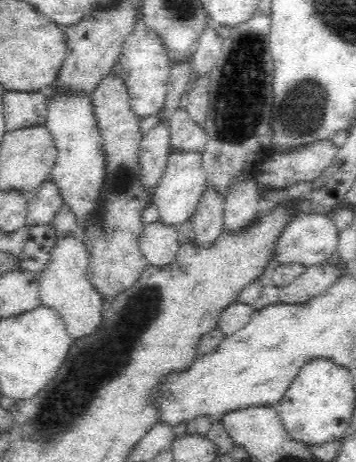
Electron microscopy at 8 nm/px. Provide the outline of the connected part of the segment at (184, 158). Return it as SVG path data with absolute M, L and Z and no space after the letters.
M175 153L168 155L163 177L159 181L154 196L154 204L157 206L158 223L165 228L172 228L176 231L177 227L192 221L193 215L197 212L197 207L201 198L206 193L206 173L200 162L201 154Z

